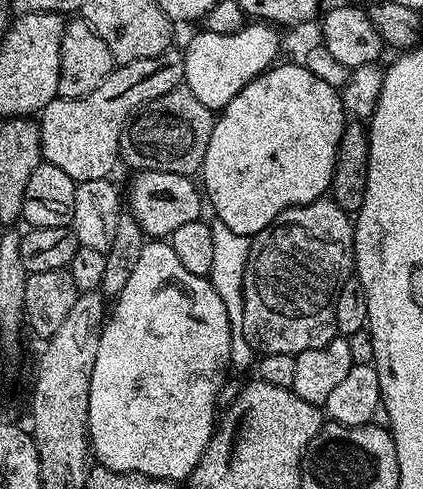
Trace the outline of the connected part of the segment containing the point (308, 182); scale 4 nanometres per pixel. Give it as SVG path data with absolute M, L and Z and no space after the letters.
M304 63L280 64L255 77L228 106L220 109L213 122L211 142L207 142L207 154L199 173L208 207L209 204L213 207L212 215L221 220L223 226L235 230L235 234L250 238L258 236L288 208L320 200L330 191L337 147L347 123L338 89L327 86L323 78L315 78Z

